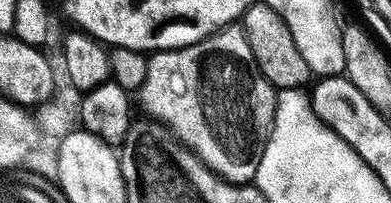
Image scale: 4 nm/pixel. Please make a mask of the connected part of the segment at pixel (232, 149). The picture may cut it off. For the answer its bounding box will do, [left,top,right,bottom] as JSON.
[136,24,278,185]

